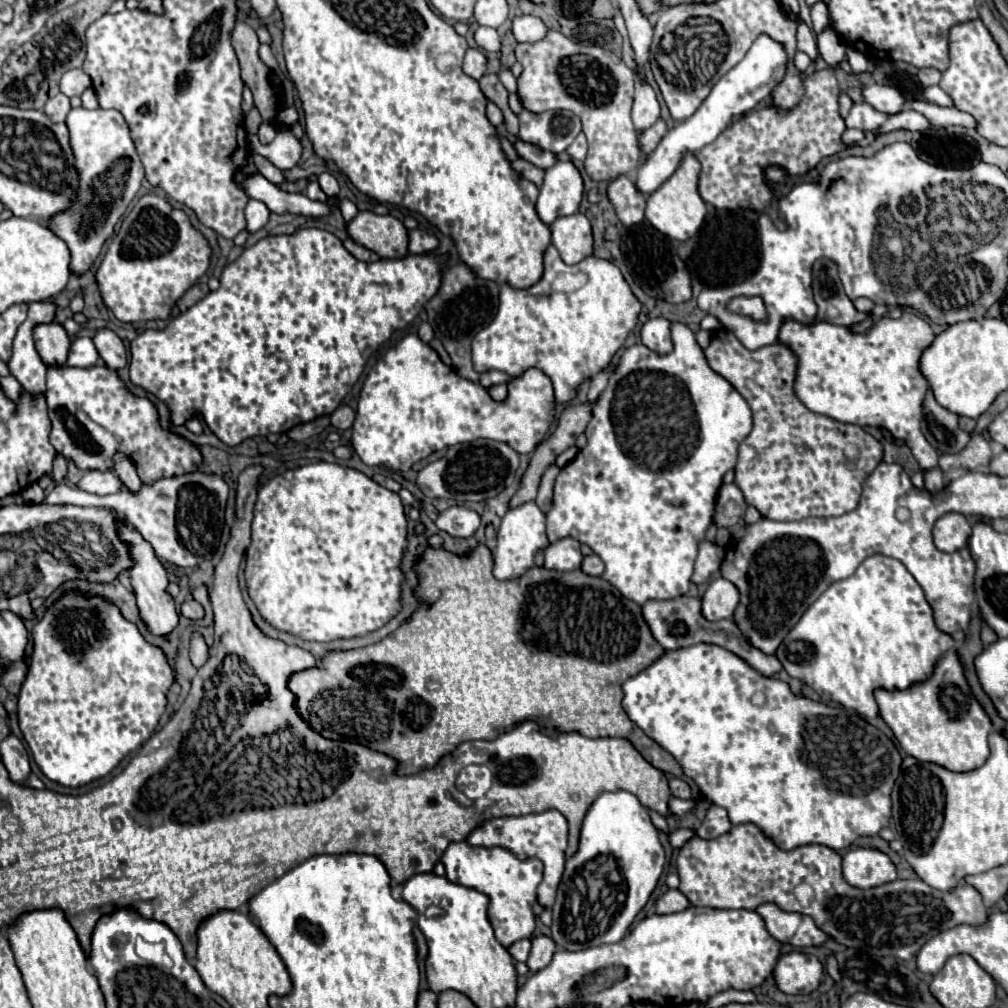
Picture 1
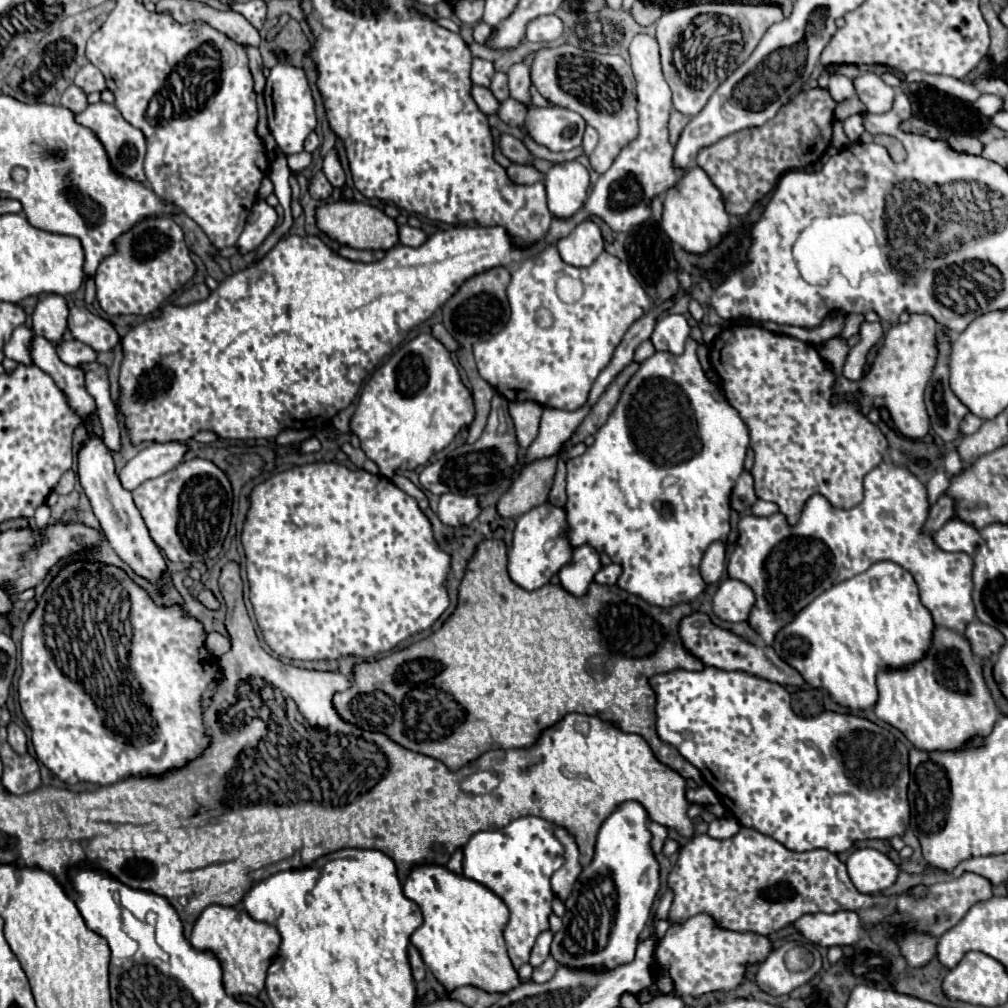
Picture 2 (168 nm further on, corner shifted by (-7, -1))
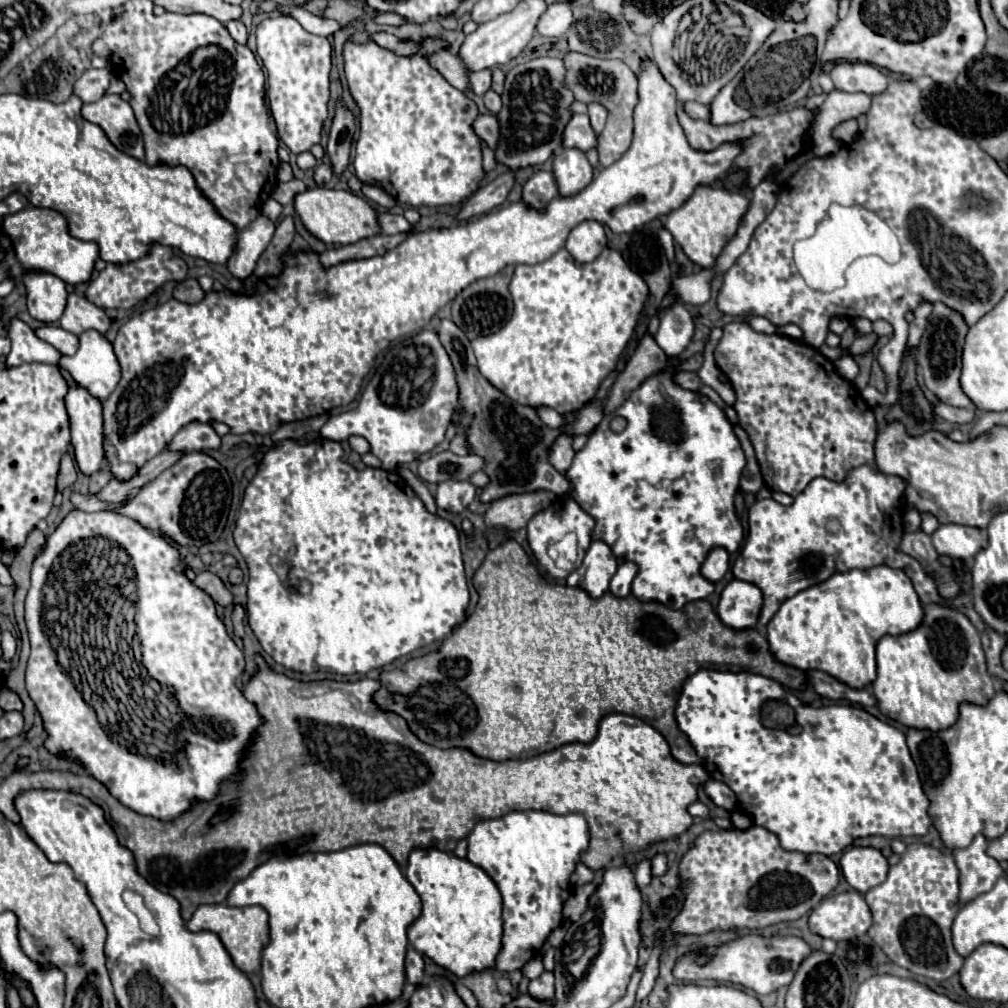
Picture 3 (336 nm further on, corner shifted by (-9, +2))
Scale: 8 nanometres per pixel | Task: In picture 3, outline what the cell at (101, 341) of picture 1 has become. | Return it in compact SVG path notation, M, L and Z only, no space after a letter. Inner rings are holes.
M76 293L68 295L68 305L58 323L62 329L74 335L80 335L80 331L88 331L88 329L96 329L102 335L106 335L110 327L110 319L104 313L104 309L96 307L94 303L88 303L88 299Z

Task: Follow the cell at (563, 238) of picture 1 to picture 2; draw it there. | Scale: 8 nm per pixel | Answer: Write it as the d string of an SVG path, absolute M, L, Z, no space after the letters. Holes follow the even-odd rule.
M592 220L580 222L568 236L556 242L562 260L570 266L590 266L604 250L600 228Z

